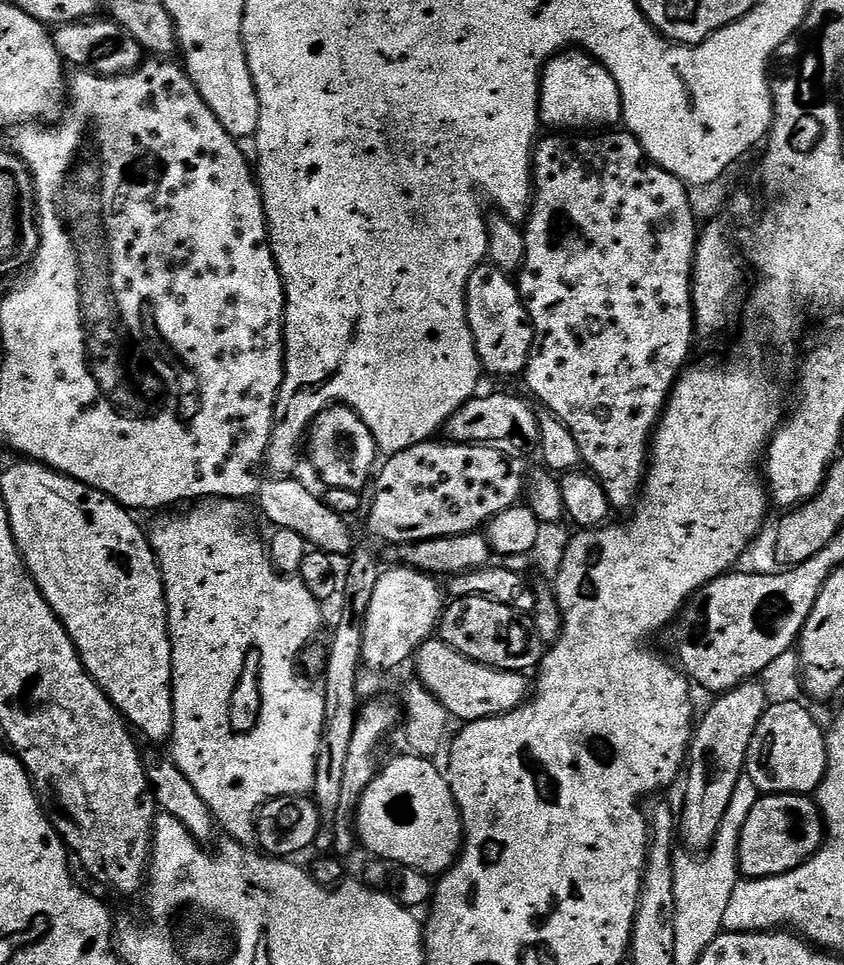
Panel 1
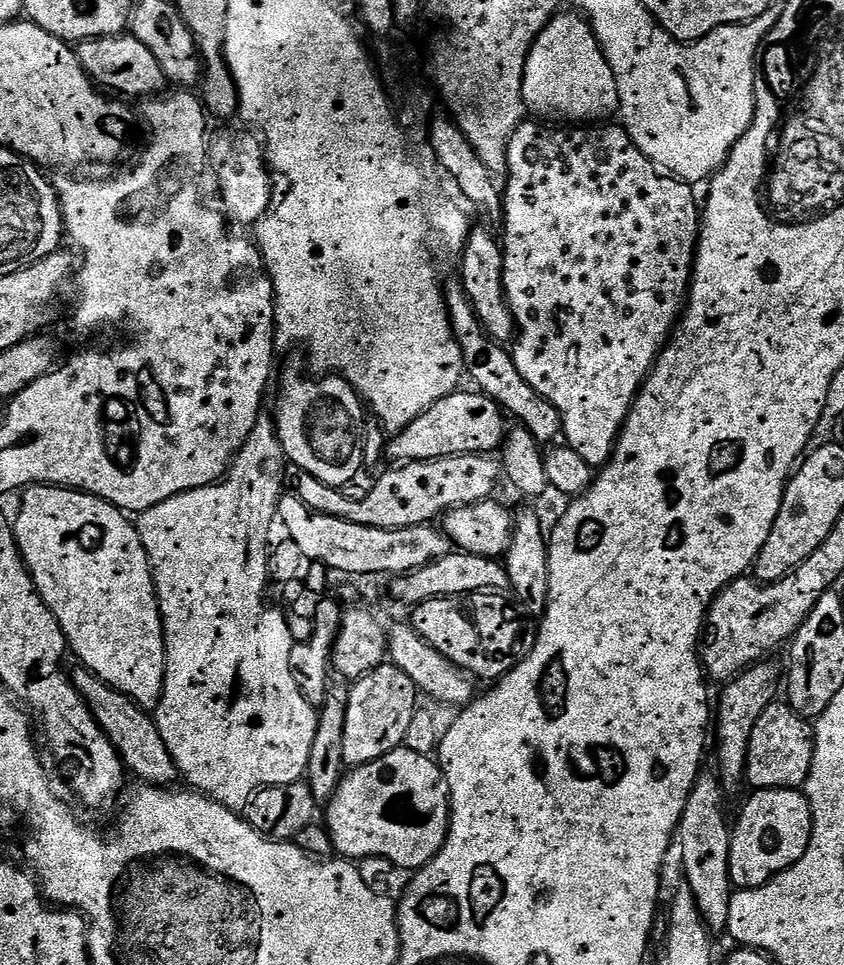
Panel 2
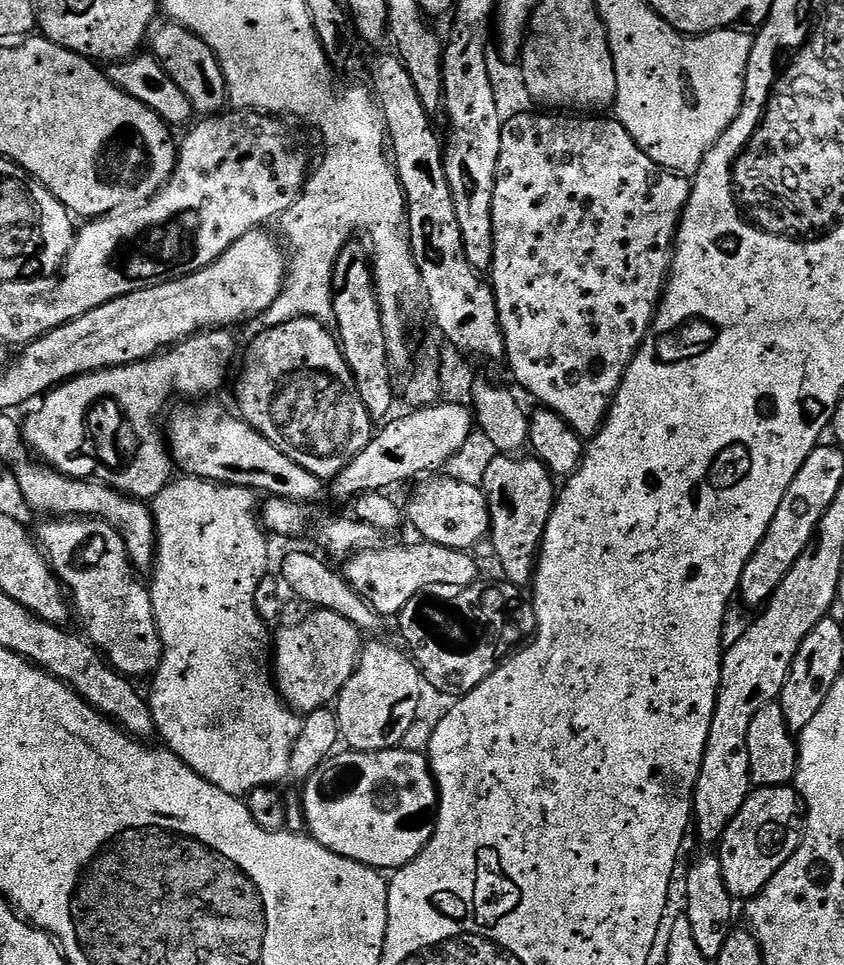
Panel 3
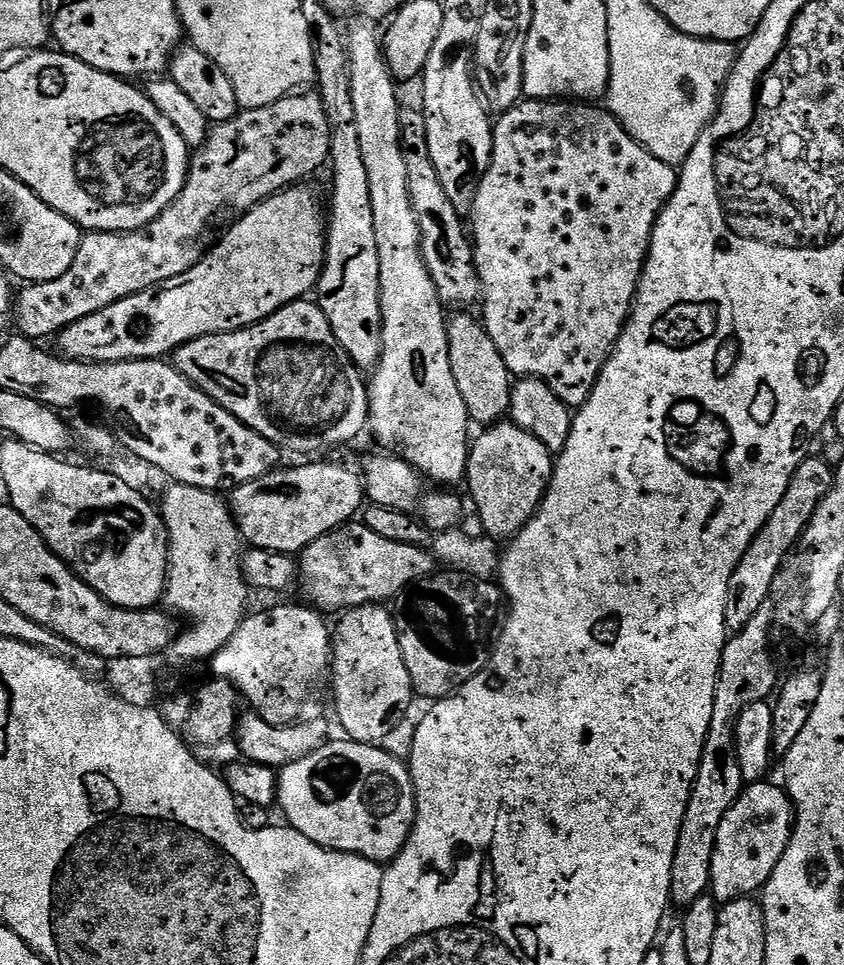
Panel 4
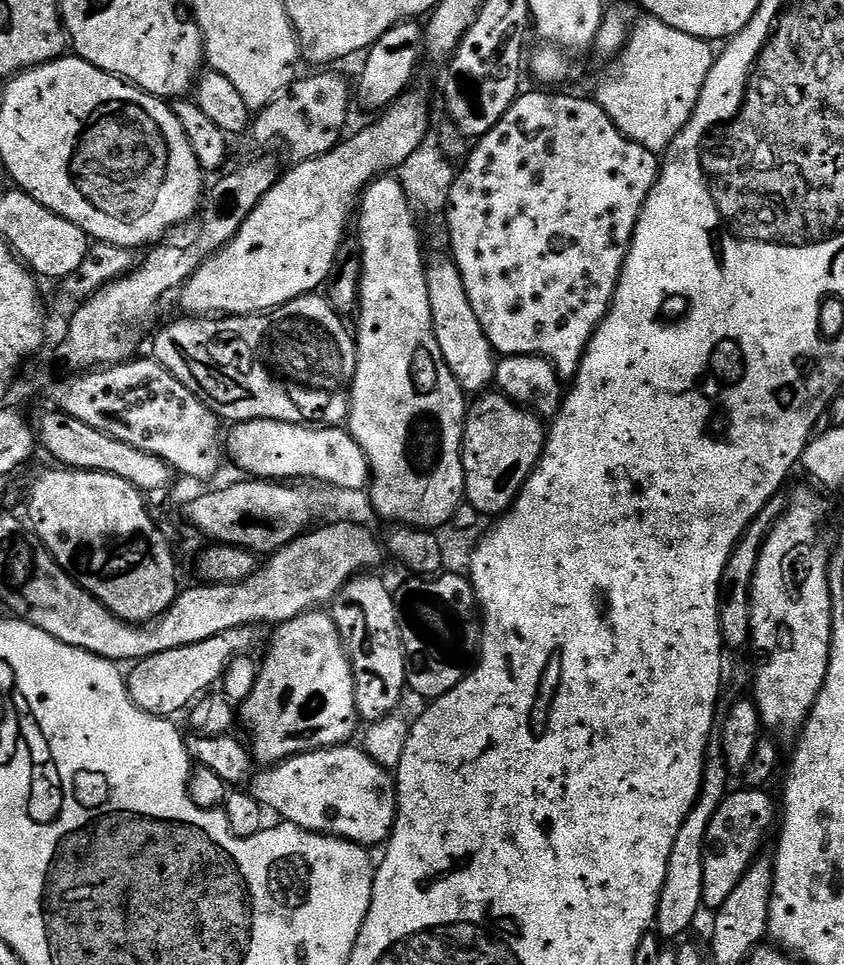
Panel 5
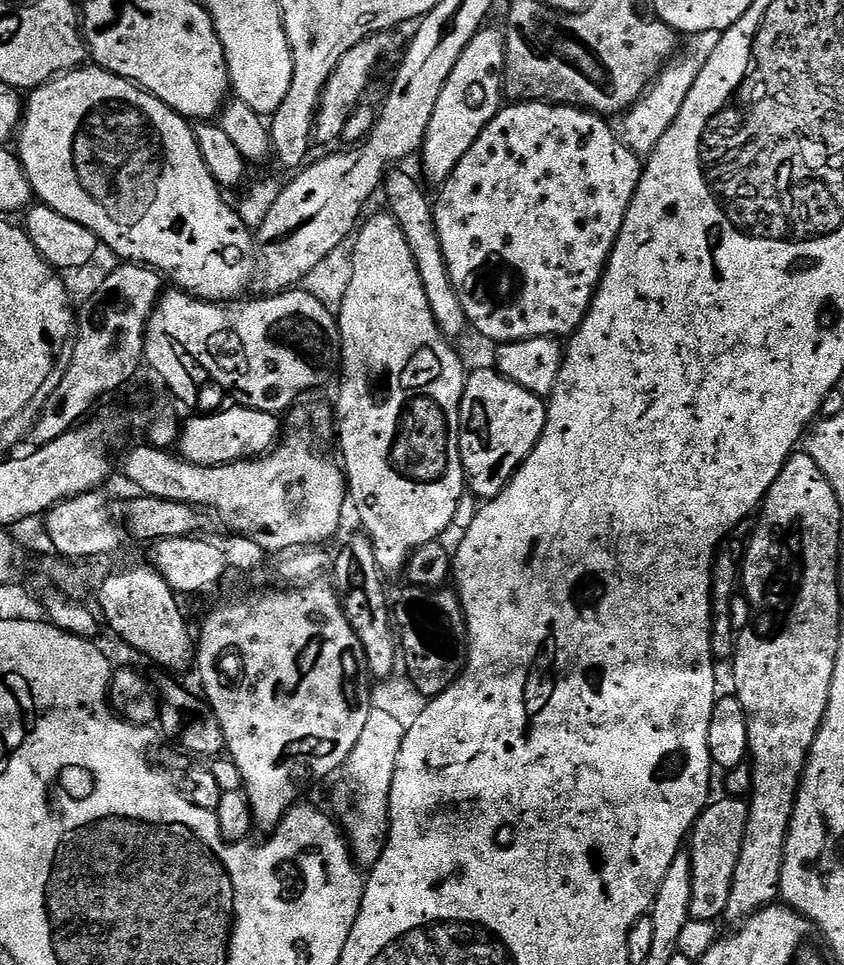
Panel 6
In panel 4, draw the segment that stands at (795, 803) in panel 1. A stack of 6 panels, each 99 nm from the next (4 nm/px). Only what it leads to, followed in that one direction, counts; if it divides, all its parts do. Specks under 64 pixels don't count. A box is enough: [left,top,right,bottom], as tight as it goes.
[708,783,794,906]

